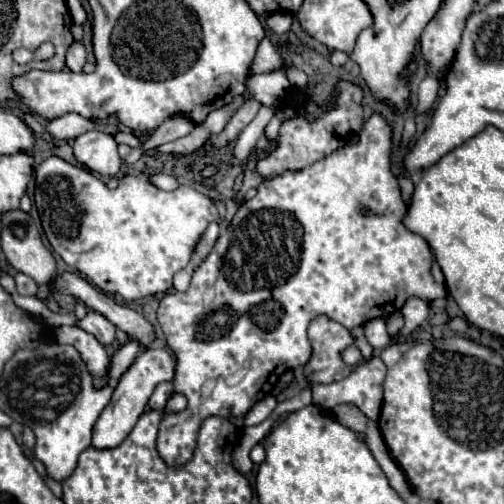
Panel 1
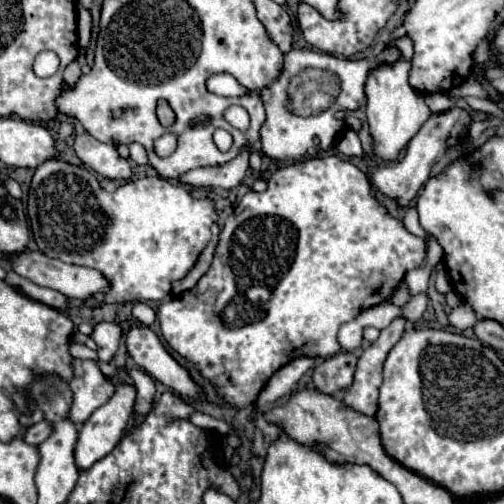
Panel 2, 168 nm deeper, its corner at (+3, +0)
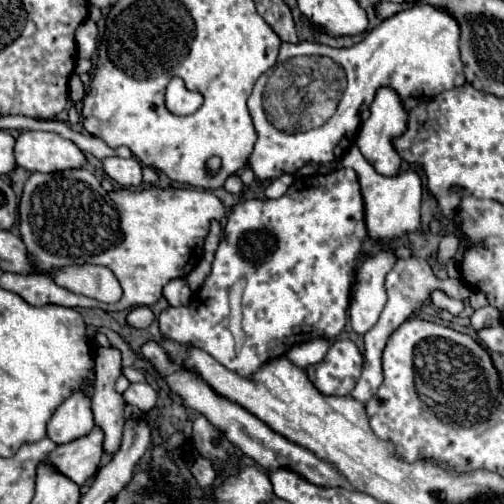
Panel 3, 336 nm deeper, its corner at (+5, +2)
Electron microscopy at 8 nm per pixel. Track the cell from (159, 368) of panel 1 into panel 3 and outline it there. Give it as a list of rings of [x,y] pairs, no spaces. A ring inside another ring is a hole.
[[[95,427],[87,437],[81,437],[79,441],[71,441],[67,445],[57,445],[43,463],[55,467],[59,473],[67,475],[77,485],[83,485],[89,477],[97,473],[99,461],[103,457],[103,433],[99,433],[99,427]]]

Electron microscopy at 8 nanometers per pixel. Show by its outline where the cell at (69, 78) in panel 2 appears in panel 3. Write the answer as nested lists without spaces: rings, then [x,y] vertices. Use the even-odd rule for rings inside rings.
[[[77,73],[71,75],[71,81],[69,81],[69,97],[71,97],[73,103],[83,101],[83,97],[85,97],[85,87],[83,87],[83,83],[81,83]]]

